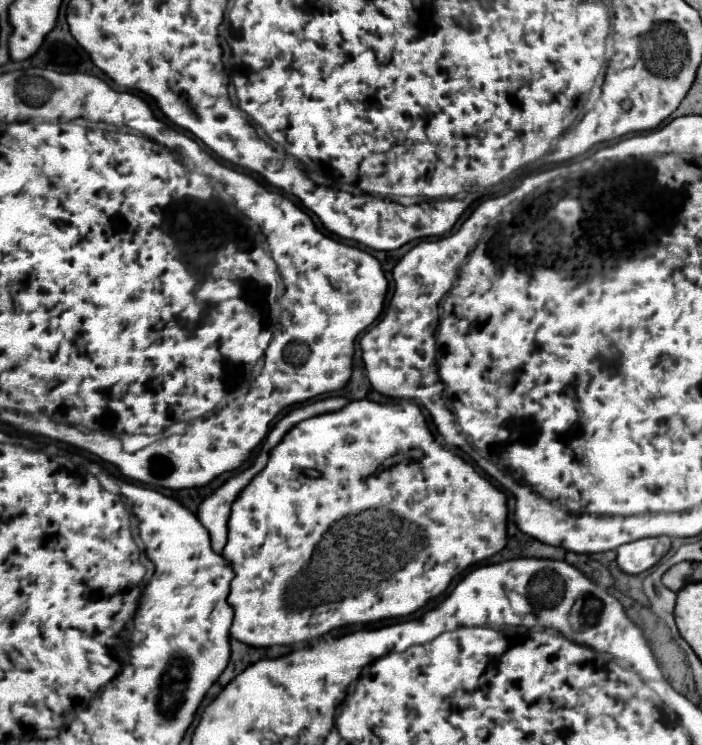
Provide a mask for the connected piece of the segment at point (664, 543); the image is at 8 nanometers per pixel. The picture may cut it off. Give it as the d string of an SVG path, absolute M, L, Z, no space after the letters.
M668 536L644 538L644 540L636 540L620 546L616 562L620 570L624 570L626 574L640 574L650 570L654 564L658 564L668 550L670 550Z

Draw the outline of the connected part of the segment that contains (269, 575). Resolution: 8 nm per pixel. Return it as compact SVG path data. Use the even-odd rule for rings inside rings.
M356 400L356 402L350 402L346 408L338 410L338 412L330 412L330 414L322 414L322 416L316 416L316 418L310 418L310 420L304 420L300 422L298 426L294 426L286 436L284 440L272 450L270 454L270 460L268 460L268 466L240 492L240 496L236 498L236 502L232 504L232 516L230 516L230 522L228 522L228 544L226 544L226 550L222 552L222 556L226 556L228 562L232 562L234 566L234 580L230 584L230 596L228 596L228 604L234 608L236 616L234 616L234 624L232 624L232 638L240 640L240 642L246 642L250 646L276 646L276 644L282 644L282 646L290 646L290 644L298 644L298 642L310 642L318 636L324 636L332 630L338 630L338 628L344 628L344 626L364 626L364 624L372 624L376 620L390 620L390 618L404 618L404 616L410 616L412 612L420 610L426 602L430 602L432 598L436 598L438 594L442 594L448 584L452 582L454 576L458 576L460 572L464 572L468 566L474 566L490 556L494 556L496 552L500 552L504 546L506 546L506 516L508 516L508 508L506 508L506 496L504 492L500 492L494 484L490 484L484 476L480 476L472 464L464 462L460 456L456 456L454 452L446 450L434 436L432 432L428 430L428 424L426 424L426 418L420 410L420 406L416 406L414 402L408 402L408 400L402 400L402 402L392 402L392 404L376 404L376 402L370 402L370 400Z

